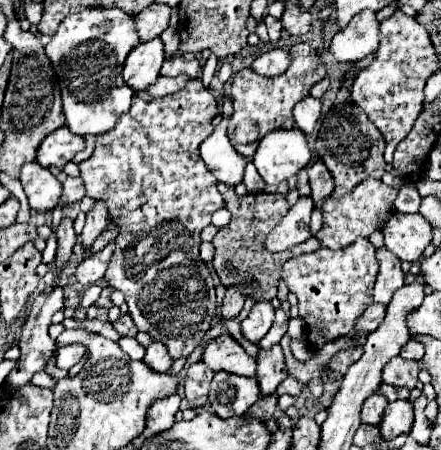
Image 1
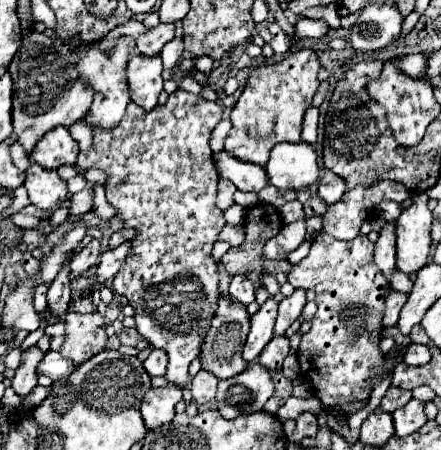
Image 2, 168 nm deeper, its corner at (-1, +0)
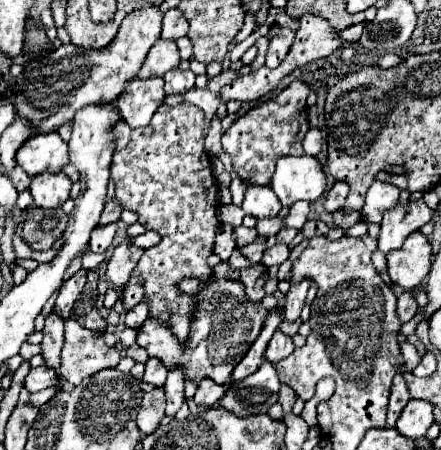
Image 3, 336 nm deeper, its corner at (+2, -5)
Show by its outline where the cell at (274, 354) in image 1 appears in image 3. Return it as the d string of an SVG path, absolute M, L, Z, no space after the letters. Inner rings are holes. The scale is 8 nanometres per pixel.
M275 331L271 341L269 341L269 347L265 351L265 359L271 361L271 363L277 363L277 361L285 359L287 355L291 355L293 349L295 349L295 345L293 345L291 337L281 333L281 331Z

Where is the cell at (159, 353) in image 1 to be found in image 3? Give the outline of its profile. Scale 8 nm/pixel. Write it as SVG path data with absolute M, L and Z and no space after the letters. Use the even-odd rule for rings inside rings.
M149 359L145 363L143 381L145 383L151 383L155 387L163 387L165 385L165 379L167 379L167 367L159 359Z

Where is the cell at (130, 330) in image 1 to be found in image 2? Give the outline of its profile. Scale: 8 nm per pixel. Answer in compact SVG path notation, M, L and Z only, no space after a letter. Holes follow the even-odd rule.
M124 328L124 330L118 334L118 340L120 340L120 344L136 346L138 350L144 350L144 348L148 346L148 340L146 340L136 328Z

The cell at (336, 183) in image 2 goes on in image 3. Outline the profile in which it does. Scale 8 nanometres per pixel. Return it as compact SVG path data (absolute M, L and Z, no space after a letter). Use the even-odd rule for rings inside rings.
M337 181L331 187L331 191L327 193L327 197L325 197L325 209L329 213L335 213L337 209L341 209L343 203L345 203L345 199L347 199L347 193L349 193L349 187L343 181Z

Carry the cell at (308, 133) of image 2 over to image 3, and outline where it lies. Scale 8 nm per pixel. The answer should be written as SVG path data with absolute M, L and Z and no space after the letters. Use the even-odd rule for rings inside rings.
M311 127L303 139L303 149L307 155L313 155L317 157L319 151L321 151L321 145L323 145L323 139L321 139L321 131L317 127Z

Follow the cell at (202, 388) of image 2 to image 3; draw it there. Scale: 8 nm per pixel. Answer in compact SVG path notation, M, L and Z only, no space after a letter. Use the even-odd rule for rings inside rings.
M203 379L197 387L197 393L195 393L193 401L197 405L203 405L203 407L213 407L221 399L223 393L225 393L225 387L213 383L211 379Z

